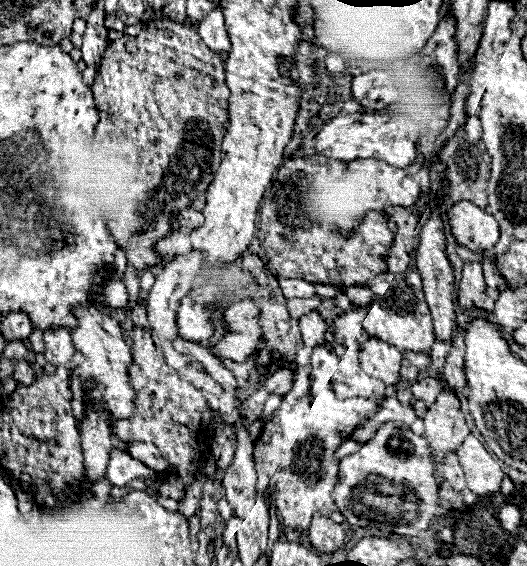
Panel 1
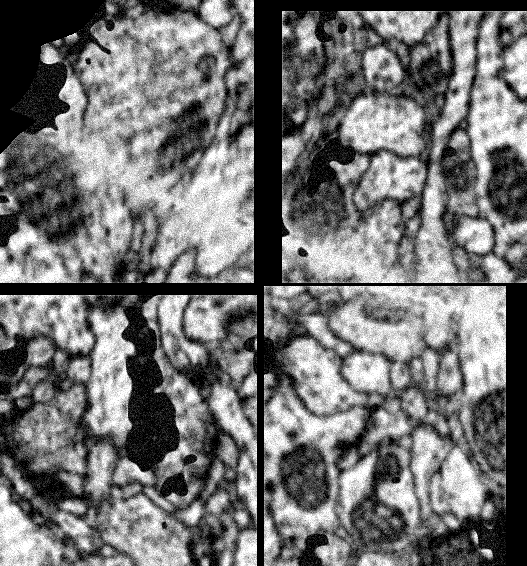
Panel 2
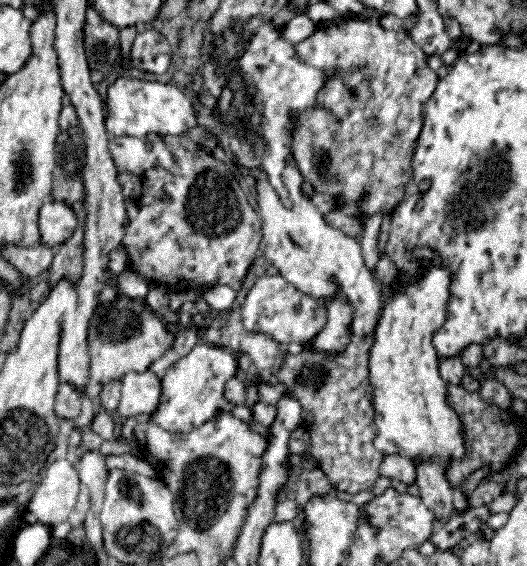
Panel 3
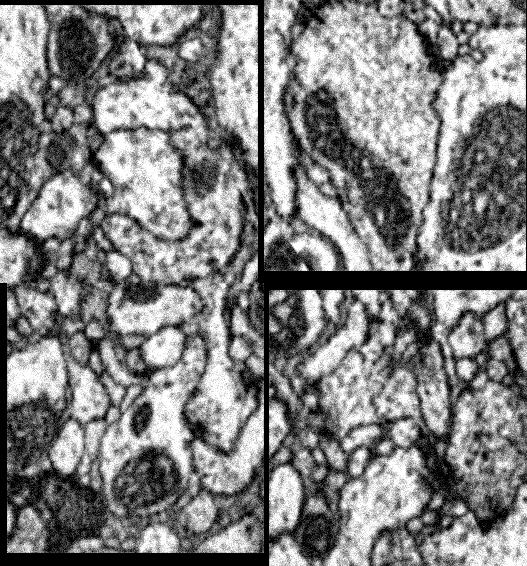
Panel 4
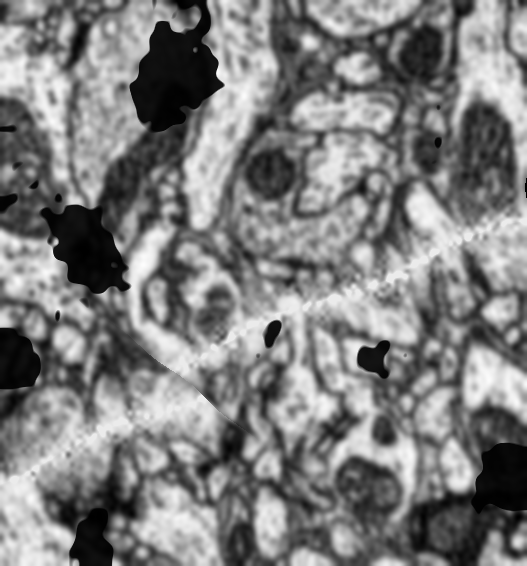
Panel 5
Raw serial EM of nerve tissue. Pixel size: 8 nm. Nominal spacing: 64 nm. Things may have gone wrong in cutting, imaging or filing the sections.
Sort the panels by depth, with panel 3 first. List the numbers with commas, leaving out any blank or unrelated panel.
3, 2, 1, 5, 4

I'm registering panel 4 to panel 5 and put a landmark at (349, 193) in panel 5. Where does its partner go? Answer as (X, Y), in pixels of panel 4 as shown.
(128, 208)

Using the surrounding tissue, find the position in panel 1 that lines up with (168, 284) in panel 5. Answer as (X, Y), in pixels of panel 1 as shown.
(193, 303)

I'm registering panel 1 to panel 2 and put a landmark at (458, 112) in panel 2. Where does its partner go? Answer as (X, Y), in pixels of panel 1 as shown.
(458, 124)

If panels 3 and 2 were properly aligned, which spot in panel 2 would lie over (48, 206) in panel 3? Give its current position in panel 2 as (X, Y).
(484, 225)

